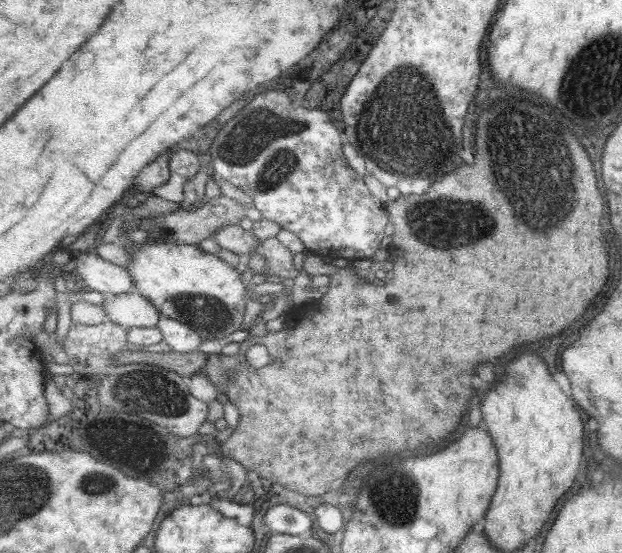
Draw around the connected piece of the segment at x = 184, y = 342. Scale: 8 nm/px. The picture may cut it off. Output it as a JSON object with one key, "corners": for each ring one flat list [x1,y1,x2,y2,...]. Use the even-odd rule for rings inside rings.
{"corners":[[163,315,157,326,162,330,164,342,170,346,171,350,190,353,197,350,204,342,202,335,200,336,191,325,184,321]]}

